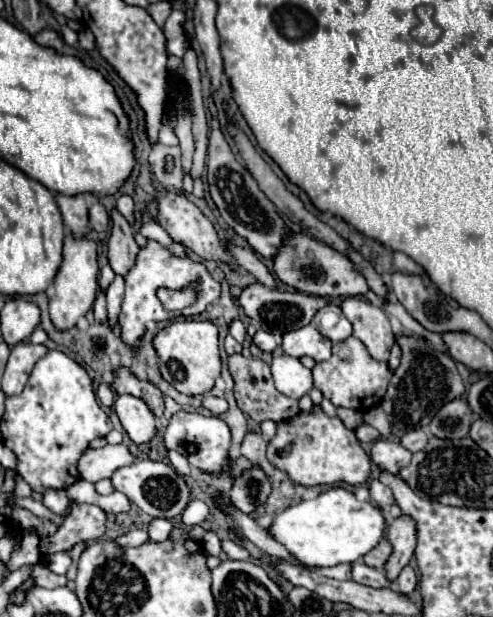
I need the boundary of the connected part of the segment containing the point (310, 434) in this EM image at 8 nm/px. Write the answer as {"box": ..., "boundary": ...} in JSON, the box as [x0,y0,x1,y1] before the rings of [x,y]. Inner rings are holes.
{"box":[267,405,371,487],"boundary":[[[315,405],[311,411],[301,411],[297,417],[293,417],[289,421],[277,423],[277,435],[269,441],[267,457],[275,469],[285,471],[291,477],[291,481],[295,481],[297,485],[305,485],[305,487],[309,487],[309,485],[333,485],[339,481],[349,483],[349,485],[361,485],[371,475],[371,459],[363,451],[363,447],[359,445],[355,431],[347,429],[339,417],[325,415],[319,405]]]}

